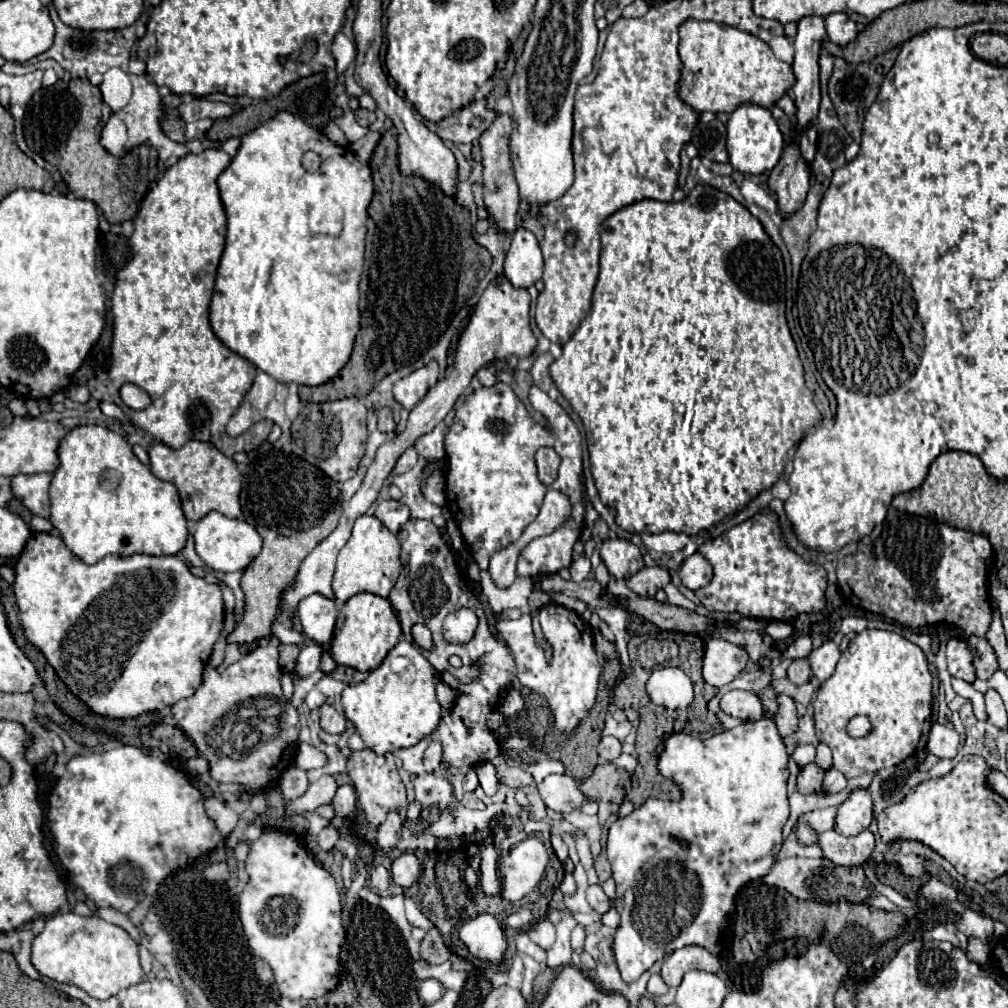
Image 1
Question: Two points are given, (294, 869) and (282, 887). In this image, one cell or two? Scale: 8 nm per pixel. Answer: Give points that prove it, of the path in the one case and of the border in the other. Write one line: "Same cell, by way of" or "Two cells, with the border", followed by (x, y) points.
Same cell, by way of (289, 878)

